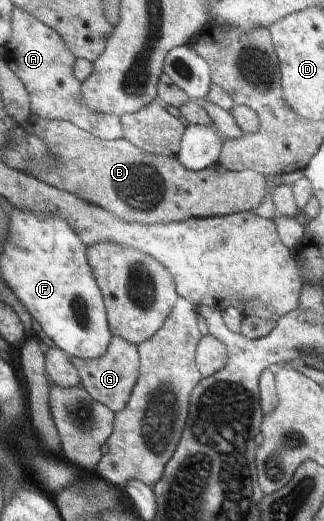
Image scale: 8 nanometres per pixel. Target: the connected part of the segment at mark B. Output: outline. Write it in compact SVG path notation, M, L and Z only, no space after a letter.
M36 115L28 118L24 128L35 137L41 138L53 154L55 166L48 169L43 165L29 163L25 172L47 185L75 194L93 205L105 208L110 214L129 223L151 225L183 221L189 218L226 216L258 208L266 196L265 175L256 171L229 171L218 162L204 170L188 170L177 157L146 152L124 138L107 141L68 121L52 120Z

